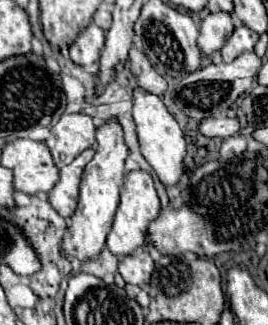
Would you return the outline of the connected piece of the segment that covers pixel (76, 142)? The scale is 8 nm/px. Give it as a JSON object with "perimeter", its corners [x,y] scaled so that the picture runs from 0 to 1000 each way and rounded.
{"perimeter":[[[228,354],[213,385],[190,397],[190,422],[175,428],[175,452],[198,477],[205,508],[250,508],[295,471],[332,458],[354,440],[354,403],[362,397],[332,354]]]}

